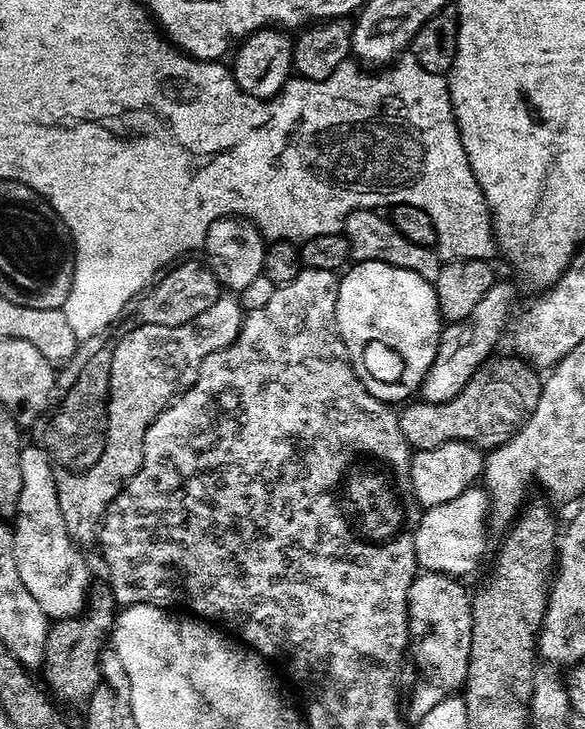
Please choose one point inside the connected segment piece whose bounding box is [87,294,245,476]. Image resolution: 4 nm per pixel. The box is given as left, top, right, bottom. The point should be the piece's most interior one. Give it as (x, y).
(148, 371)

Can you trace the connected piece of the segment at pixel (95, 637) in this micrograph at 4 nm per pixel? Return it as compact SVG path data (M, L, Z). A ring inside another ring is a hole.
M96 582L89 587L88 603L77 616L55 621L49 627L42 665L45 680L43 683L61 705L87 705L90 694L98 690L102 683L100 653L109 643L112 628L116 624L117 611L118 605L112 593L112 585L107 582L101 584Z

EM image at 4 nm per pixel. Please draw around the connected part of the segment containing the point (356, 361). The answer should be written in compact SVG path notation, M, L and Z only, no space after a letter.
M373 260L353 263L343 275L339 277L336 325L344 349L348 351L348 360L352 363L352 369L362 386L374 398L389 406L399 405L411 397L408 396L411 392L413 395L419 389L422 378L426 370L430 370L430 362L434 362L434 354L438 350L442 317L435 283L423 280L418 274L414 274L414 270L406 270L402 264L390 266L388 262Z

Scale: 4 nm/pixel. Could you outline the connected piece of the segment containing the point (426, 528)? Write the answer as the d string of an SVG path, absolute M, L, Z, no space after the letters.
M480 486L468 488L458 494L458 498L442 502L442 506L423 509L412 533L417 565L429 572L444 572L448 576L464 578L467 572L475 570L484 552L484 520L486 524L489 516L488 493Z

